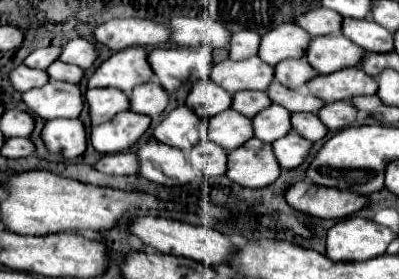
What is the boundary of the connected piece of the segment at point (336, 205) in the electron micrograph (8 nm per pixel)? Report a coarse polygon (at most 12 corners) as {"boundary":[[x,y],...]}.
{"boundary":[[296,181],[286,203],[320,219],[342,219],[366,205],[366,197]]}

